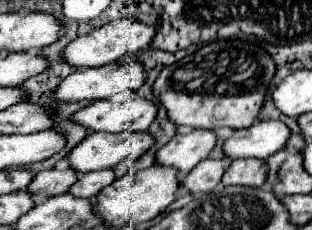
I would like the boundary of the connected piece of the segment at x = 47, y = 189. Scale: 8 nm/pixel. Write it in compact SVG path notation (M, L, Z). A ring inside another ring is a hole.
M49 169L39 171L33 181L29 183L27 191L35 197L55 197L69 191L69 187L77 181L77 171L73 169Z

